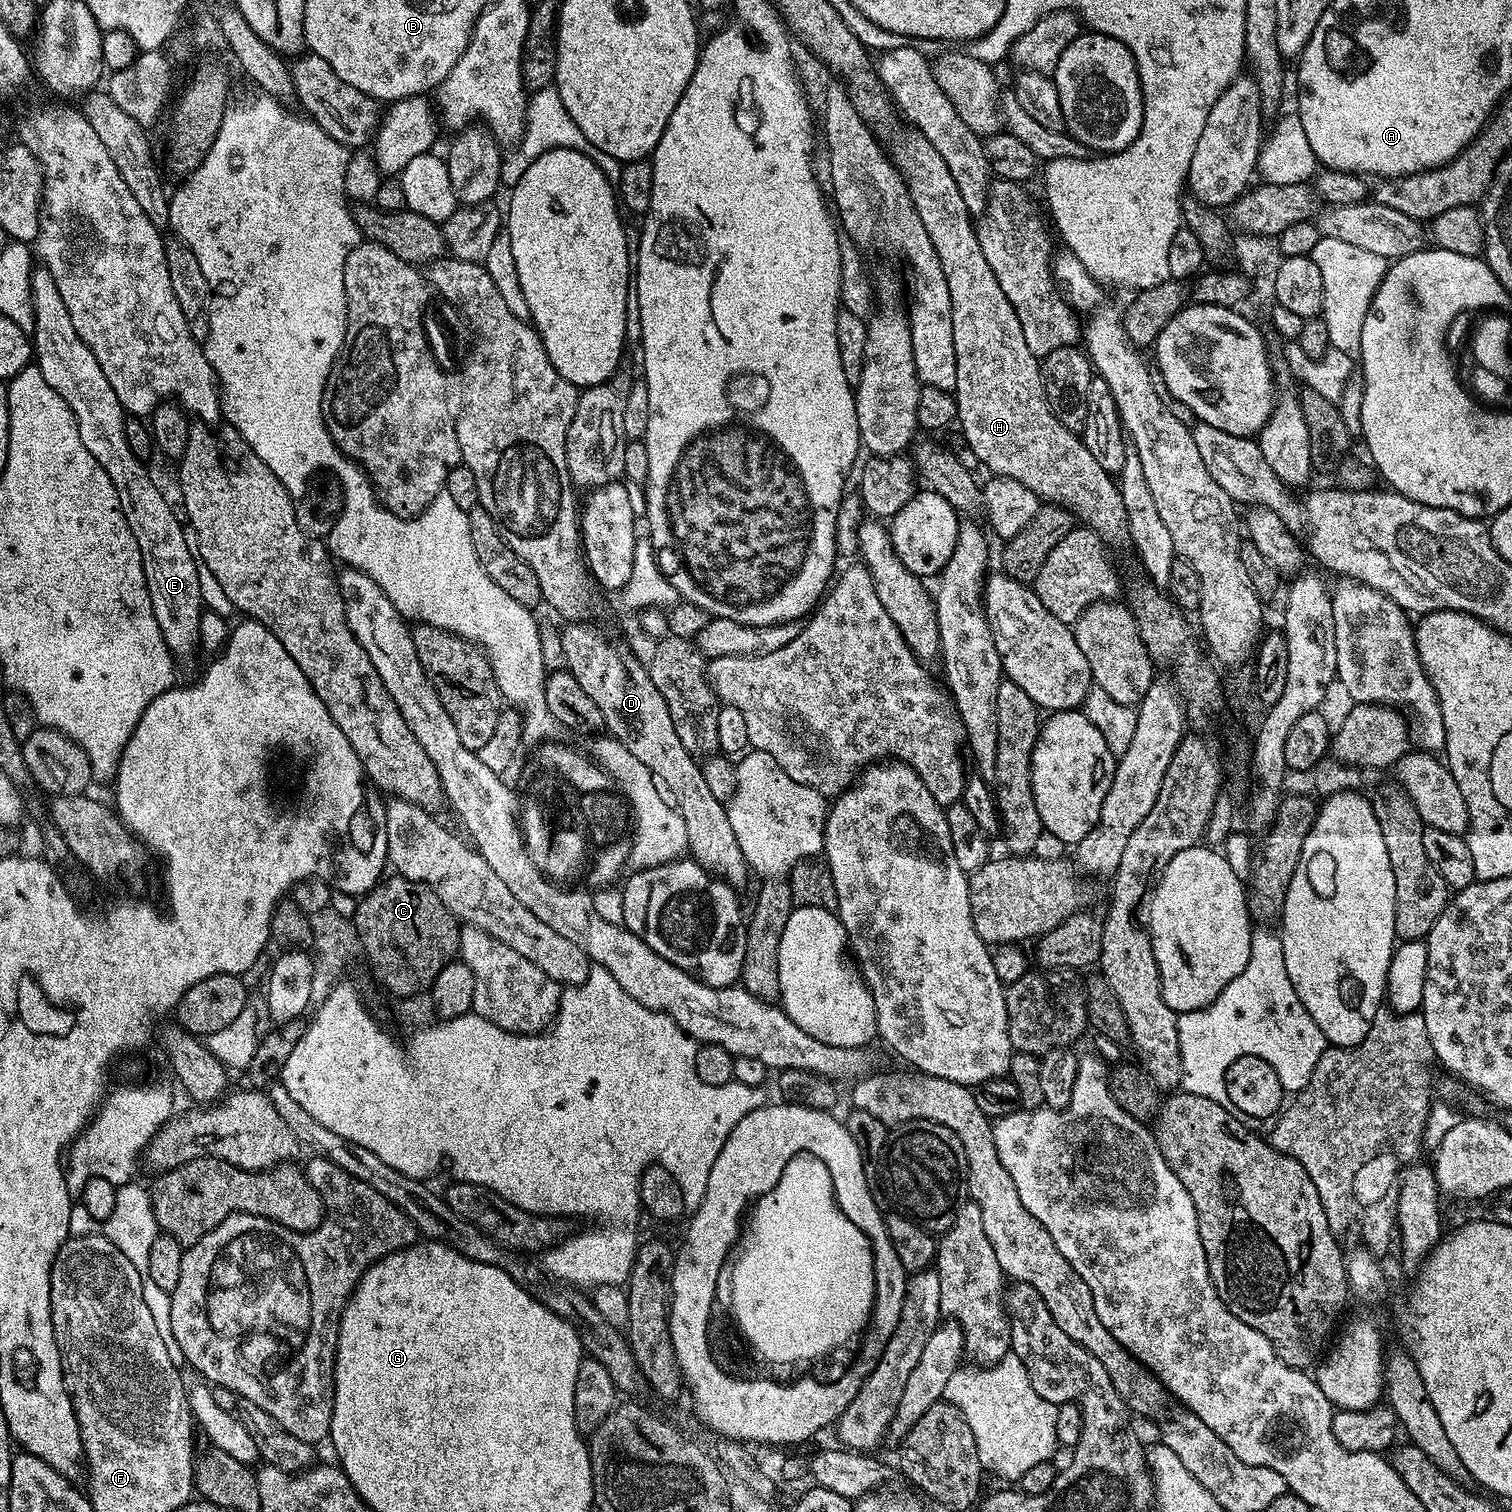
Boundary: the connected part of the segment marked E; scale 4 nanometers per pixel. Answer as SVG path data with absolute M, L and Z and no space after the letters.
M43 266L33 267L31 286L34 302L34 330L30 335L34 341L35 367L40 369L42 378L46 378L46 383L62 397L66 406L70 406L78 422L78 434L82 437L82 446L86 446L86 450L94 454L98 466L106 470L106 478L114 482L118 490L120 509L122 514L126 514L130 534L134 534L134 542L138 542L138 550L142 554L150 602L154 606L154 618L158 618L162 638L173 657L188 656L192 651L200 648L198 626L204 603L202 590L198 586L198 557L190 550L190 546L186 546L185 525L178 512L178 517L176 517L176 512L172 509L171 502L164 497L163 490L152 481L152 476L148 473L149 465L143 460L134 458L134 450L130 450L130 445L126 443L124 429L126 413L122 402L118 402L118 394L114 394L106 374L102 374L102 366L98 366L98 358L94 358L94 350L90 350L90 346L86 346L86 342L78 336L78 330L74 330L74 322L70 320L70 310L66 310L66 302L62 302L62 294L58 294L58 285L50 276L50 270L46 270Z

